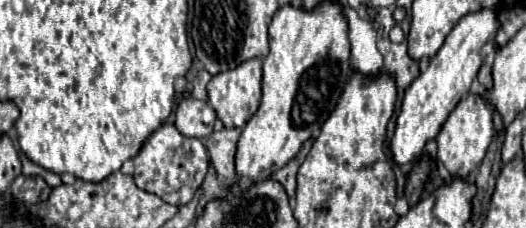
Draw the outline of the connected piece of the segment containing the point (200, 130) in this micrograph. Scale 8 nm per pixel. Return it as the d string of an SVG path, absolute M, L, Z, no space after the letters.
M194 97L184 99L176 109L176 129L186 137L204 139L212 135L216 113L206 101L198 101Z

